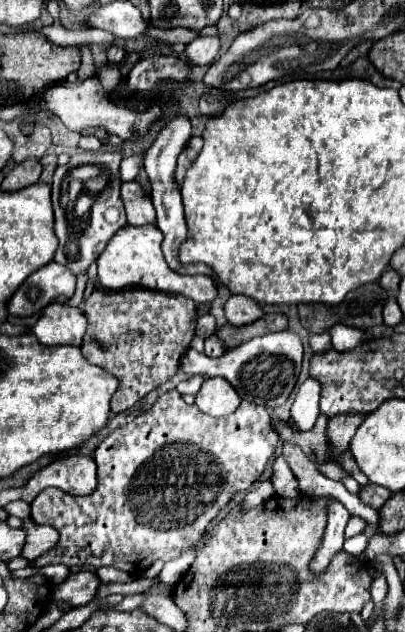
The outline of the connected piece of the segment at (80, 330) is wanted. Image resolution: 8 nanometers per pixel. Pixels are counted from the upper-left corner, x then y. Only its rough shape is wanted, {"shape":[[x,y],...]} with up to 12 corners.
{"shape":[[53,303],[33,325],[43,345],[79,347],[87,319],[77,307]]}

